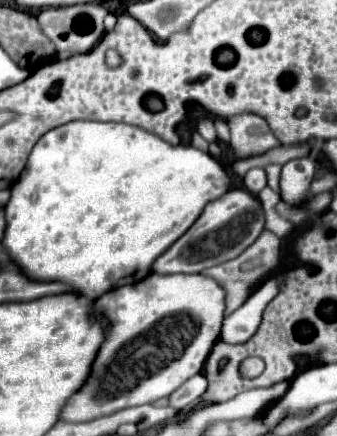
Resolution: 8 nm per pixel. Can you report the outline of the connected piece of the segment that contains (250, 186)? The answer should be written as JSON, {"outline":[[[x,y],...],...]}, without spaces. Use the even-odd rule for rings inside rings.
{"outline":[[[250,169],[246,175],[244,175],[244,187],[256,195],[260,193],[264,187],[266,187],[266,171],[264,169]]]}

